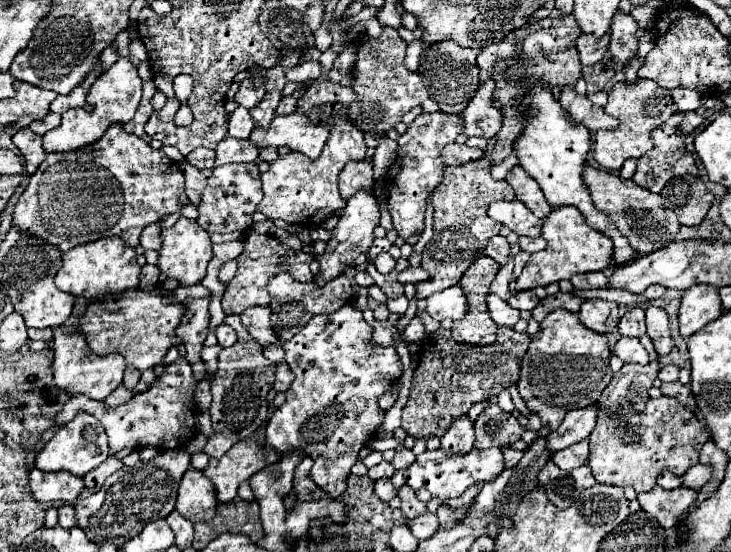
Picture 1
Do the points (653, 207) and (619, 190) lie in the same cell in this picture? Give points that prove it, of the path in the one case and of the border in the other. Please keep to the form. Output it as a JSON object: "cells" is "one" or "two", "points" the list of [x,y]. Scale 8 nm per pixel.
{"cells":"one","points":[[641,204]]}

